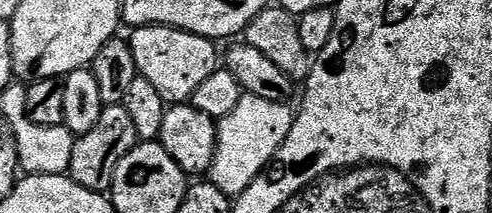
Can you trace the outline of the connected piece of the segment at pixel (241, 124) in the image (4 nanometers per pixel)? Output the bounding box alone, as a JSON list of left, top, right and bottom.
[209,93,295,197]

